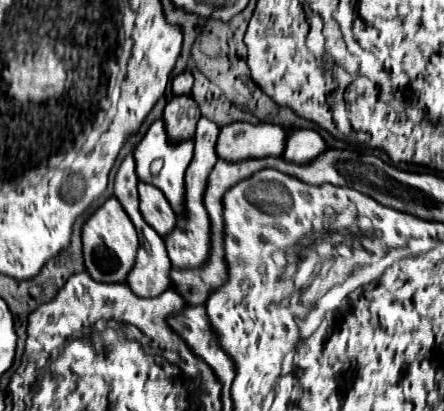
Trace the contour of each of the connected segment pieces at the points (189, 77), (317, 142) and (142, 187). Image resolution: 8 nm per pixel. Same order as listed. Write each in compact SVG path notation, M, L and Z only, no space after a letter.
M189 70L173 78L173 94L189 94L193 86L193 74Z
M291 130L285 140L285 152L281 158L295 164L307 164L325 152L325 146L327 144L315 130Z
M139 182L139 204L141 204L141 216L145 216L145 222L159 234L165 236L175 226L175 212L165 200L165 196L153 186Z

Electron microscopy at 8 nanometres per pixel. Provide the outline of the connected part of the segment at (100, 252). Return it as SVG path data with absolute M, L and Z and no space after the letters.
M109 198L101 208L97 208L83 226L83 262L85 270L89 270L89 276L97 282L125 282L129 270L135 264L137 248L139 240L135 226L115 198Z

